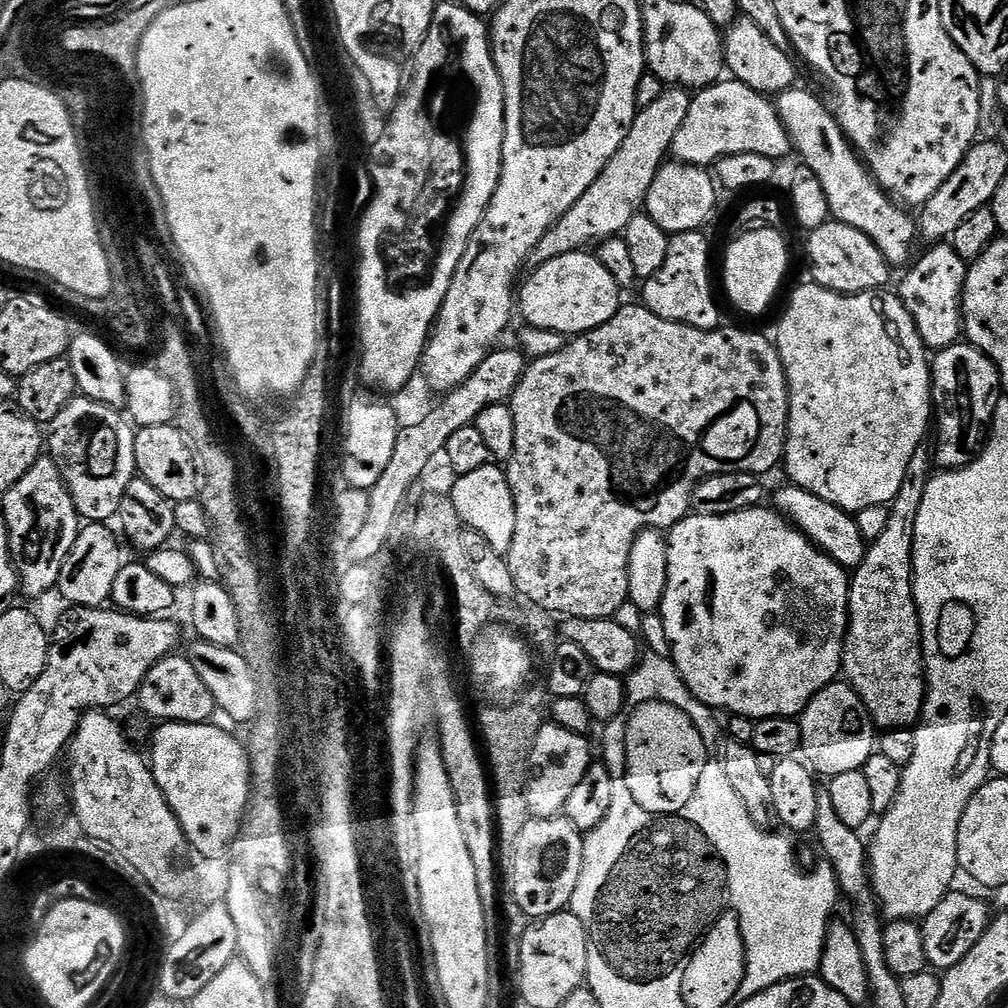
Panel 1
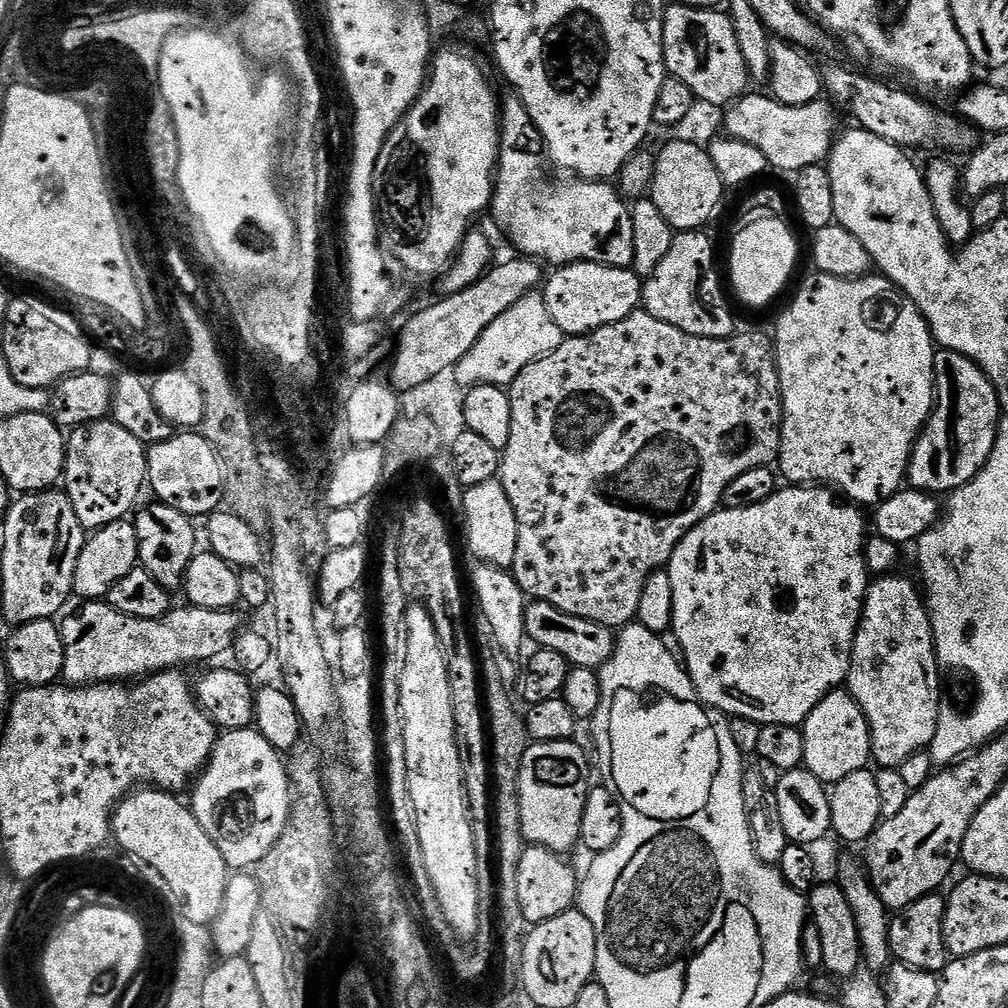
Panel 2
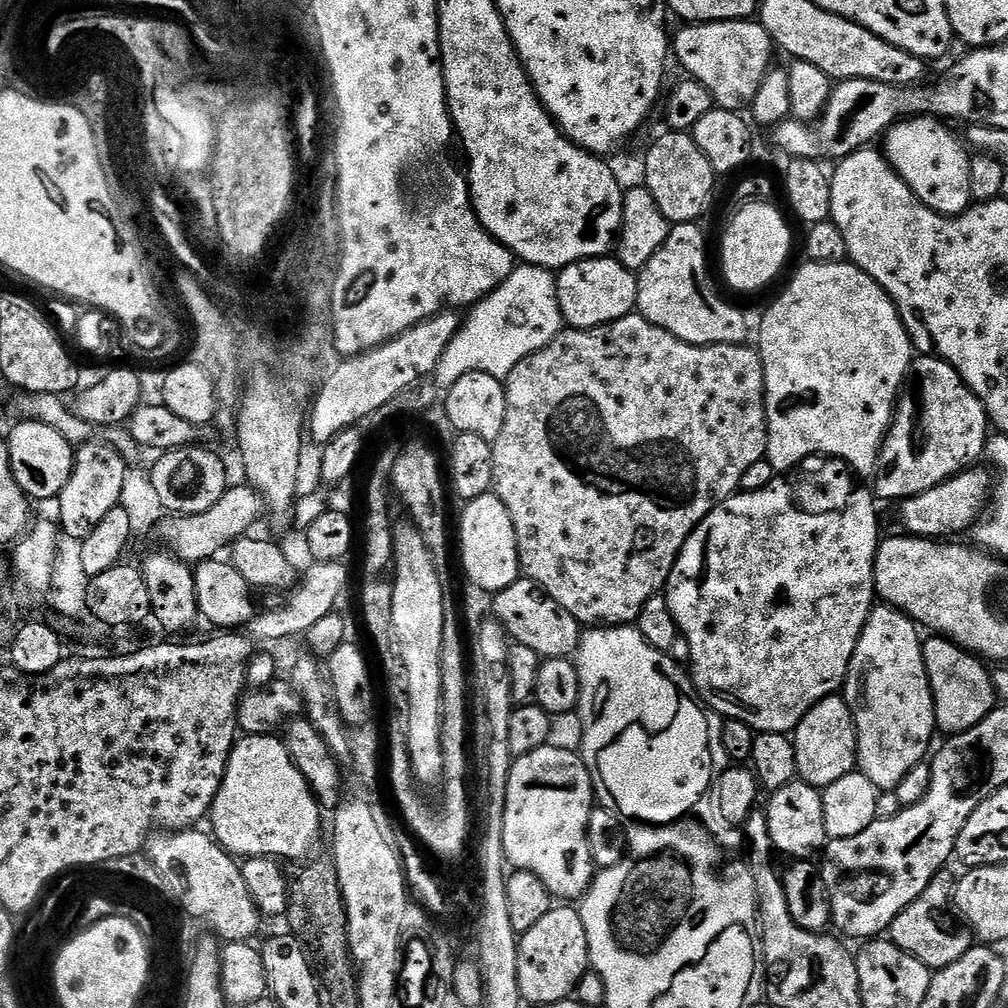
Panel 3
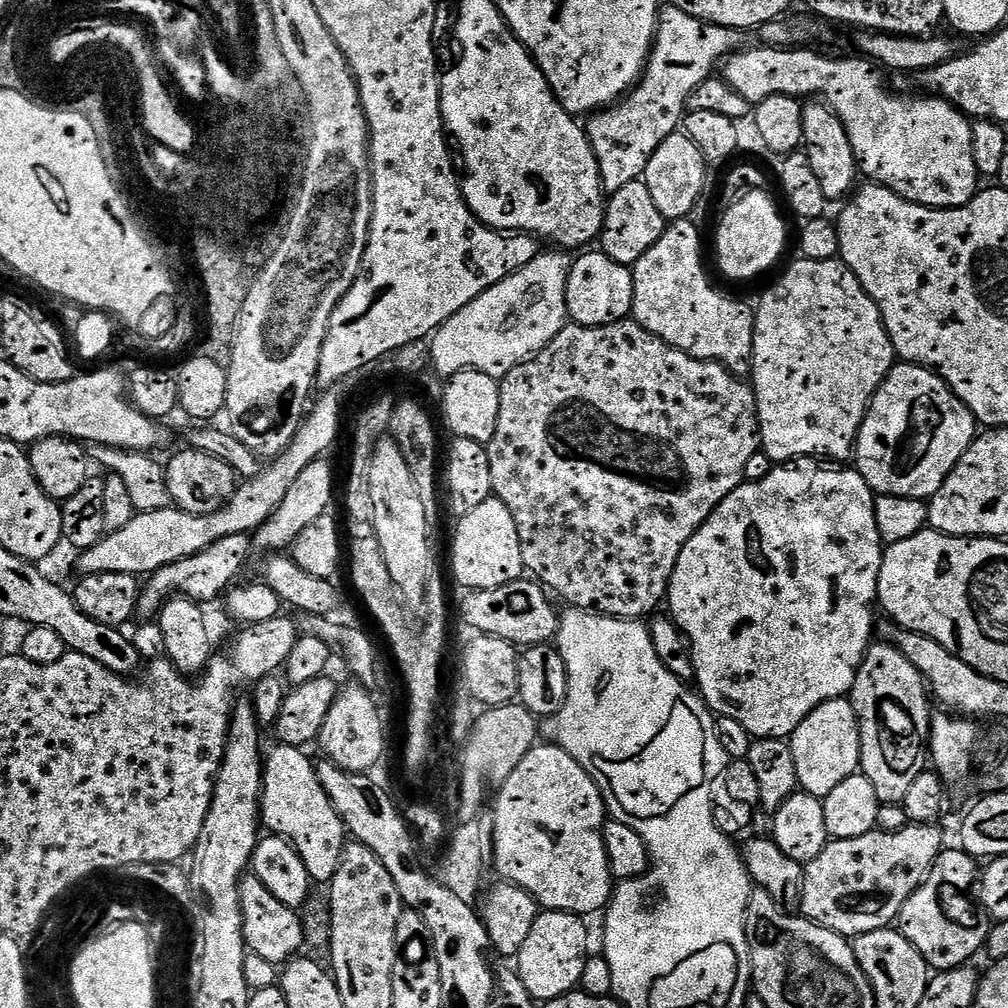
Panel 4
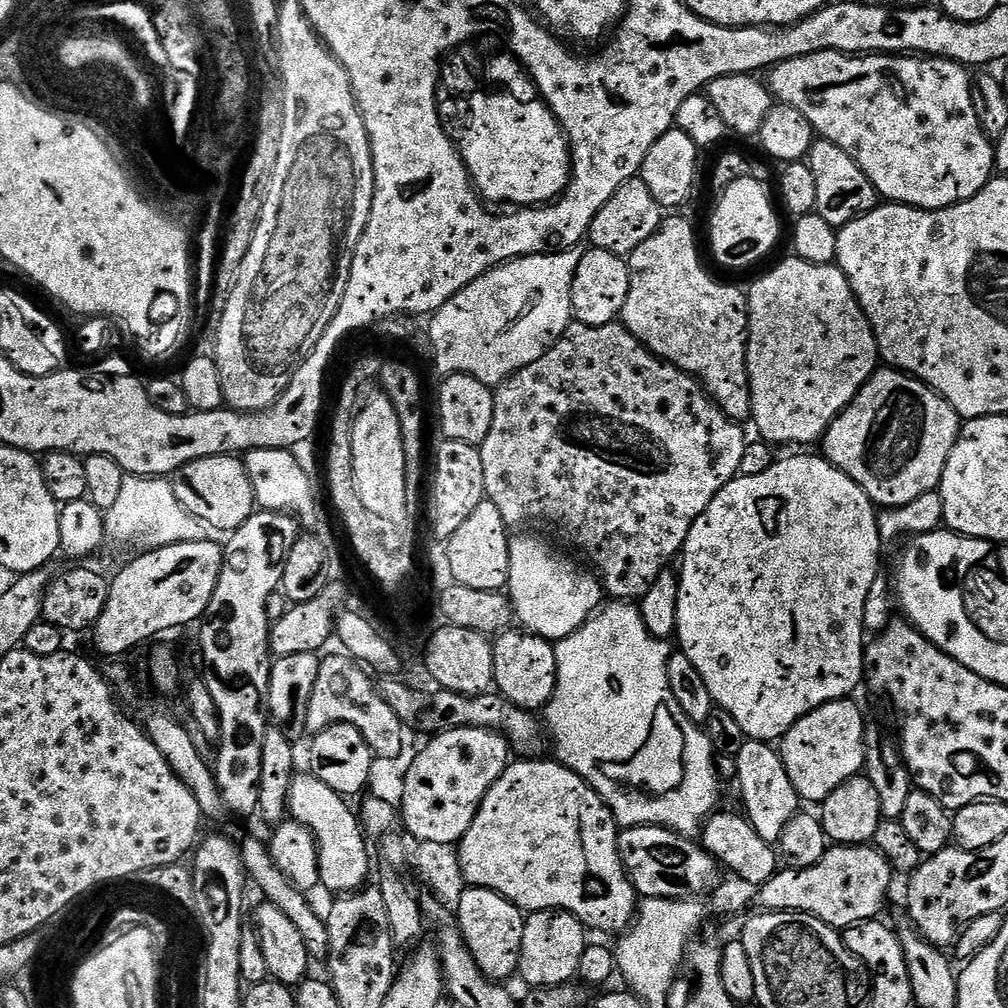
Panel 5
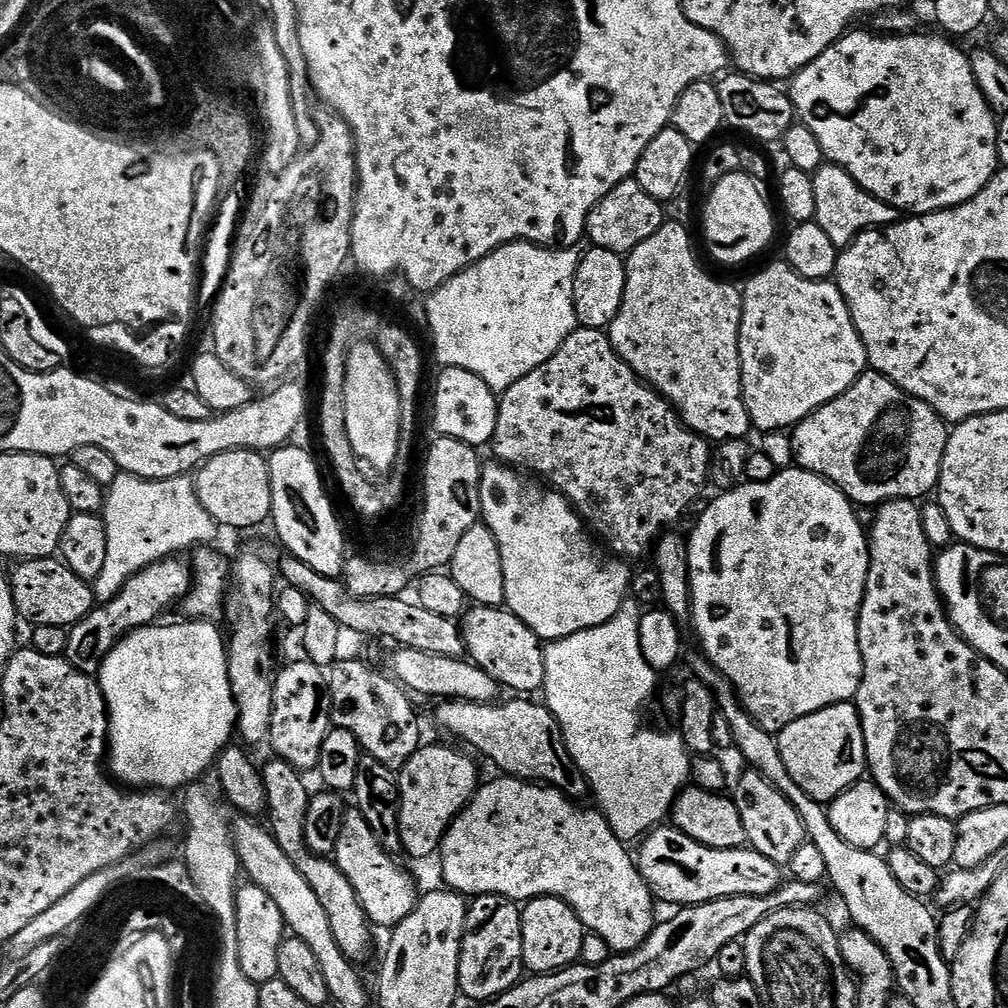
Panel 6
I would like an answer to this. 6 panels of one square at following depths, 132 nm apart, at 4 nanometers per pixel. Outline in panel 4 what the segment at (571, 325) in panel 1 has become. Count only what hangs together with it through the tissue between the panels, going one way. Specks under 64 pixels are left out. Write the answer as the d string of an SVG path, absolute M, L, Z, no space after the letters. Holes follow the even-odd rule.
M602 251L587 252L580 254L585 254L585 256L577 255L573 259L572 268L568 272L566 306L568 307L569 321L593 328L625 319L631 313L634 302L631 267L614 262L614 258L610 258Z

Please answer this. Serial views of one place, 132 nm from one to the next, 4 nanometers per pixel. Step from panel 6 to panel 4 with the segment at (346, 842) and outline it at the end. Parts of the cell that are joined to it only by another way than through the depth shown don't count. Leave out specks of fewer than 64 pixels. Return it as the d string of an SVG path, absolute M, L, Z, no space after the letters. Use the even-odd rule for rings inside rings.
M277 743L275 747L262 764L260 818L263 827L271 835L282 836L294 845L306 866L309 881L327 885L340 865L340 854L346 843L344 823L318 782L316 767L313 761L308 761L307 751L289 744Z

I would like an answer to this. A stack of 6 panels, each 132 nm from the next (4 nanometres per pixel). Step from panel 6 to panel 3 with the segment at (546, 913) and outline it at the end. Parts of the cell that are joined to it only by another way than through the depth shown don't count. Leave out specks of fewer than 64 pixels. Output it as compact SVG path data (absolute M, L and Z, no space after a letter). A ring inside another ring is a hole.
M553 906L546 918L542 918L542 922L538 922L538 926L534 926L529 932L523 933L518 941L517 986L521 1001L528 1003L529 1000L532 1004L554 1006L559 1000L569 999L575 993L576 984L582 978L582 974L590 968L586 930L582 926L579 911L572 906Z

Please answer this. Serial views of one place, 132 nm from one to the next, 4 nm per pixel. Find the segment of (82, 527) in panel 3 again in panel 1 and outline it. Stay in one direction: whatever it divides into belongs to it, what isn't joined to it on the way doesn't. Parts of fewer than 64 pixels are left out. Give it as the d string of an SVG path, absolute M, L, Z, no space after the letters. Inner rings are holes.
M79 394L54 418L46 436L46 448L57 464L77 513L88 522L108 522L119 513L131 480L138 476L133 425L115 408Z

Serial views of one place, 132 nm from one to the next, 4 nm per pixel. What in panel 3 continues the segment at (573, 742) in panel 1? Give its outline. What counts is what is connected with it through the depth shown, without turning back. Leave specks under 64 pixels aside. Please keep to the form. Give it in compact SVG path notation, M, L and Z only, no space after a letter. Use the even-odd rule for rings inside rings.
M552 747L513 759L506 786L502 842L513 869L537 876L557 901L576 902L588 891L594 875L588 845L588 822L594 807L592 779L573 749L572 753L568 748Z

